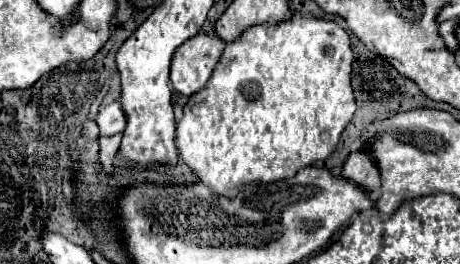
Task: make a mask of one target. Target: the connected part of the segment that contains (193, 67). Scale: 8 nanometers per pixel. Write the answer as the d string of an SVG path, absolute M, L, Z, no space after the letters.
M199 33L185 41L175 51L171 61L173 89L187 97L197 93L211 77L211 71L221 59L225 45L227 43L223 43L217 35L207 33Z

